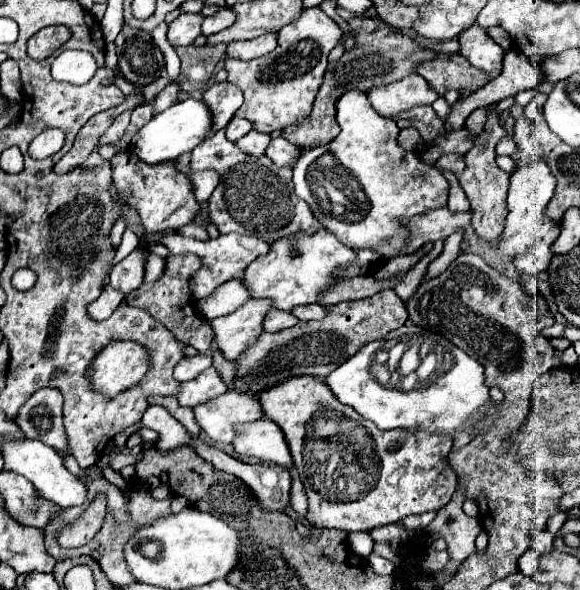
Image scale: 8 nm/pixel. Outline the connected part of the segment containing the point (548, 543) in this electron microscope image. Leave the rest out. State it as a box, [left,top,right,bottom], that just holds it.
[531,529,553,553]

